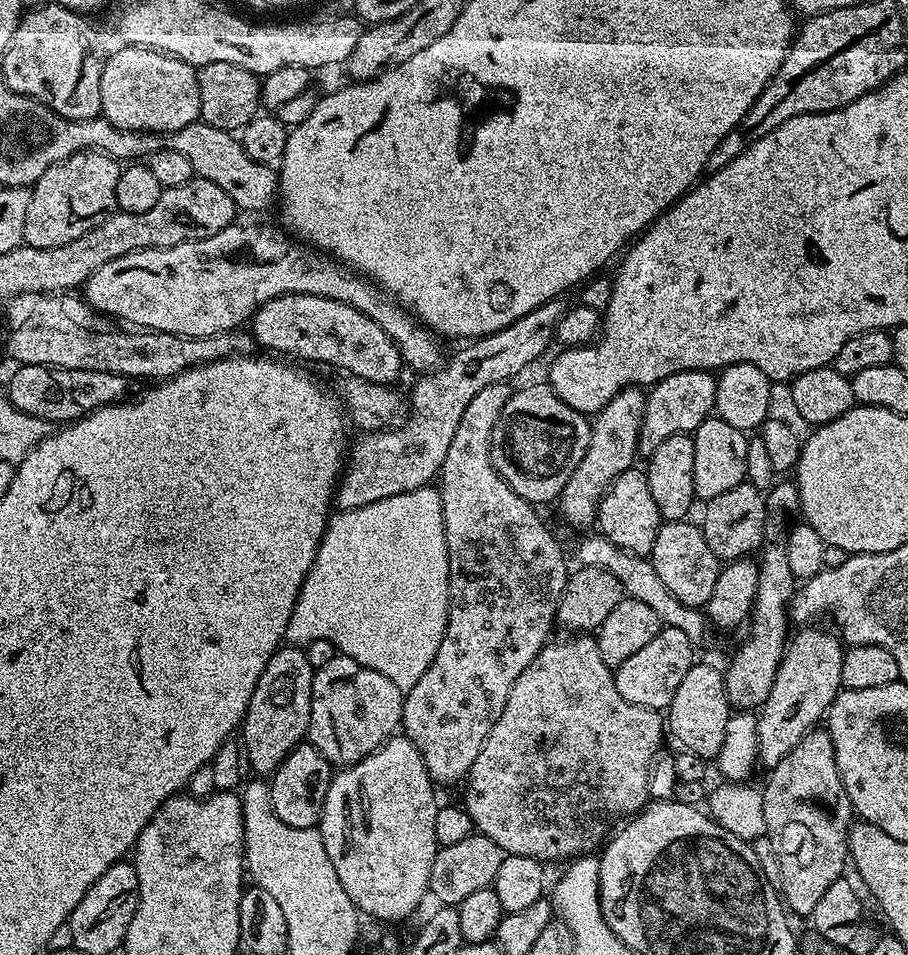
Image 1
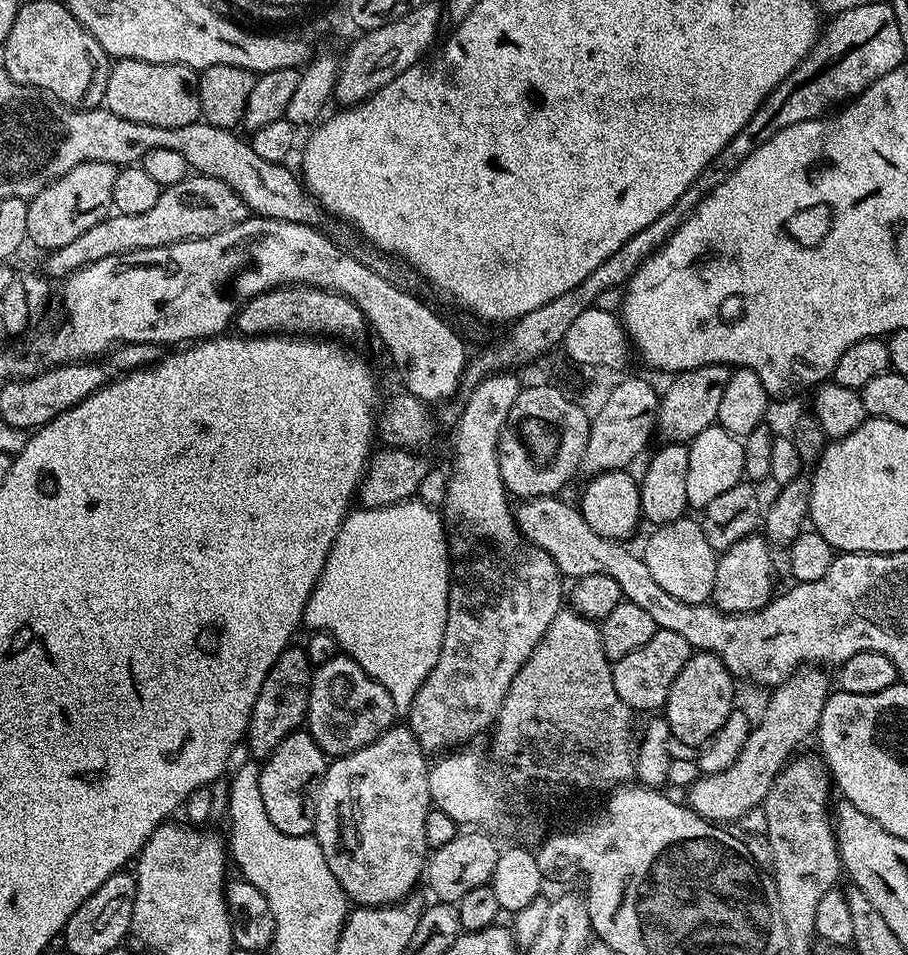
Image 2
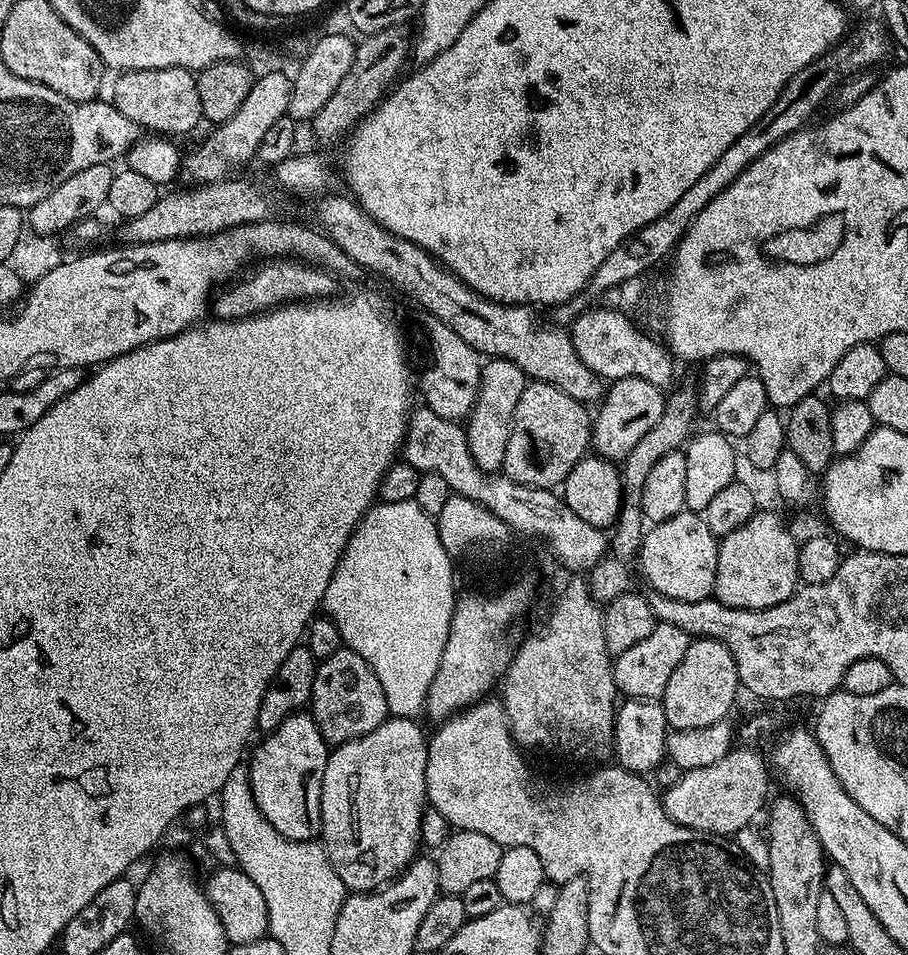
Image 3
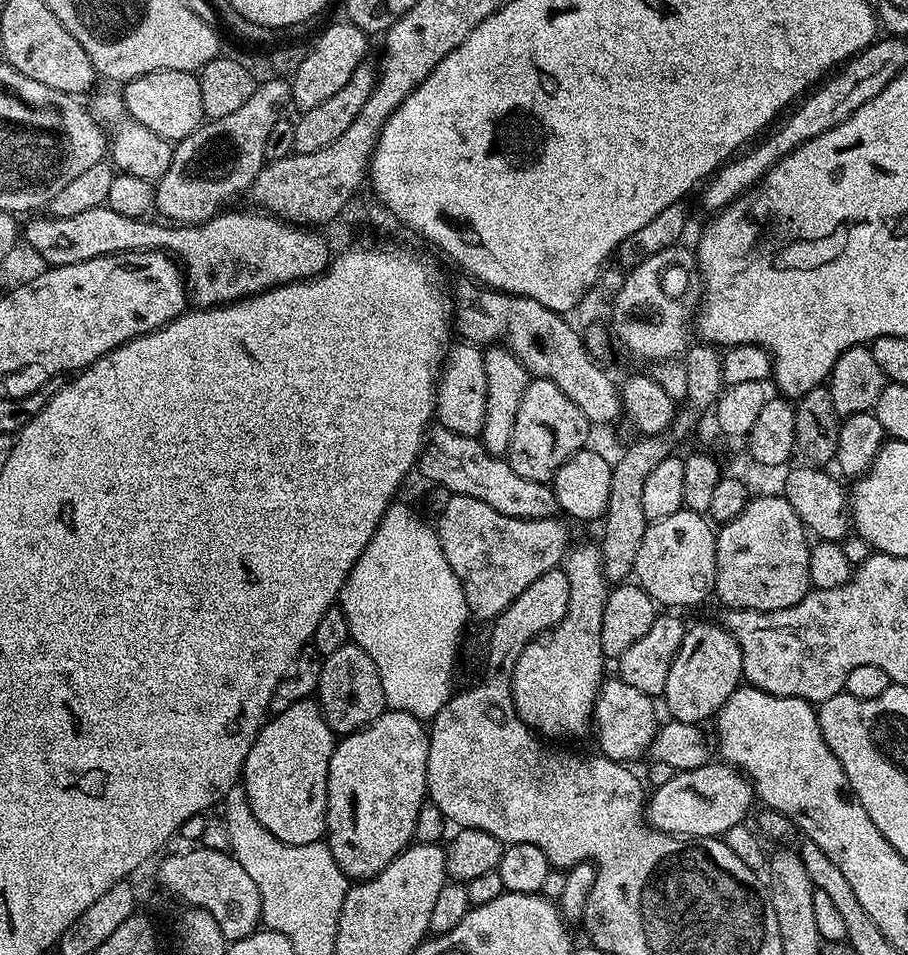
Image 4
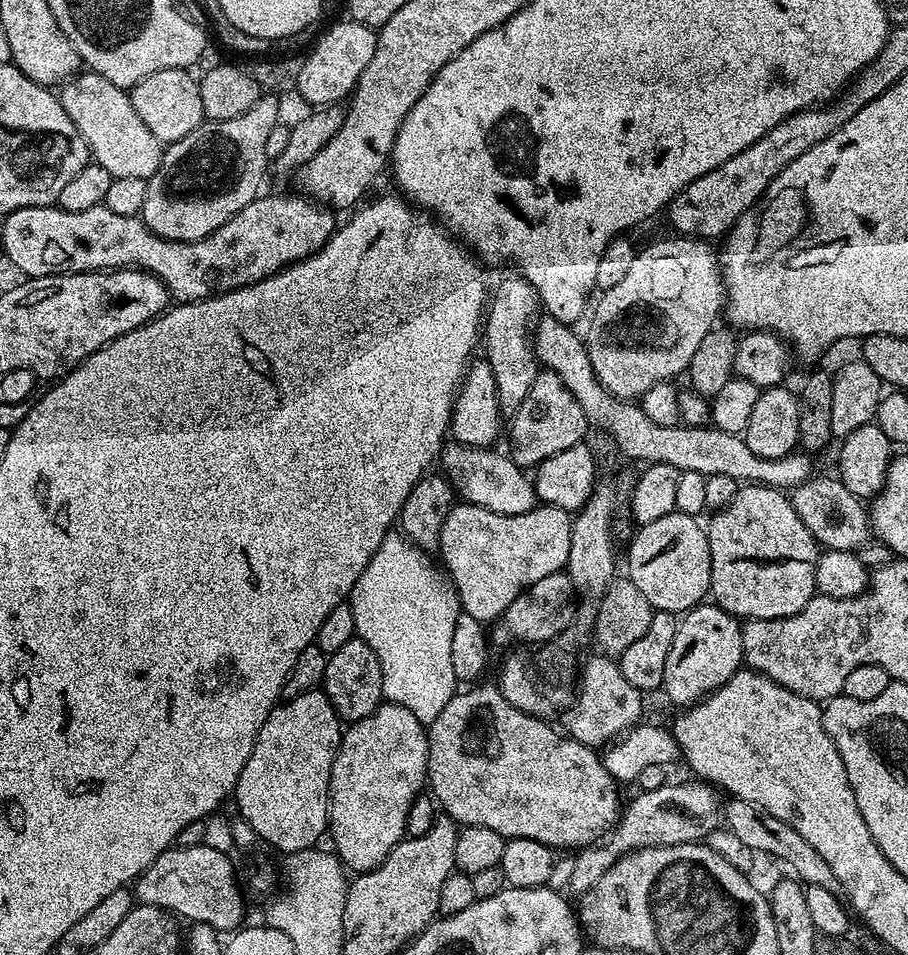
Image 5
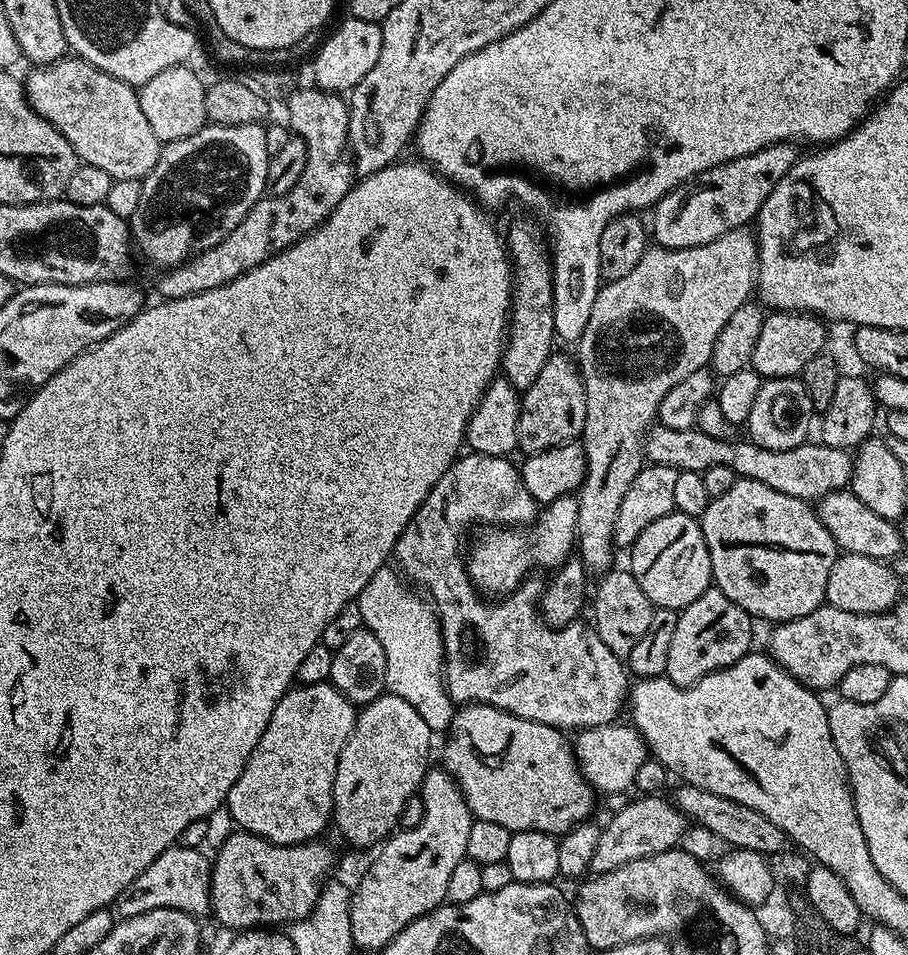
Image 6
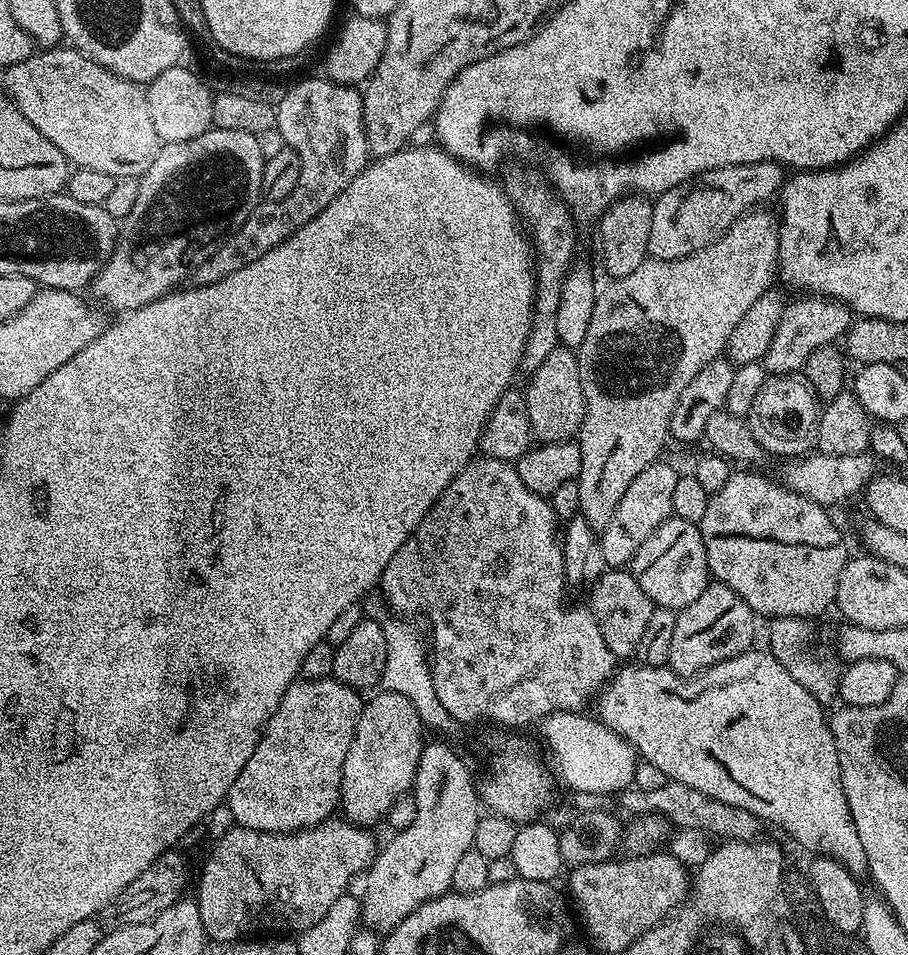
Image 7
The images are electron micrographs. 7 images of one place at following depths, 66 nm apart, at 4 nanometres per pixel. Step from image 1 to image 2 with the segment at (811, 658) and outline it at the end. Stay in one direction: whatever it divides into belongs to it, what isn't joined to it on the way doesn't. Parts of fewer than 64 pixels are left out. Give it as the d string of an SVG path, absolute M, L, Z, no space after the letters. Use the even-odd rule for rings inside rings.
M805 666L771 689L772 697L765 702L764 713L749 731L738 758L726 770L701 775L687 789L687 803L693 812L703 820L724 826L727 820L741 821L749 811L763 805L774 778L793 759L795 748L819 729L822 706L826 706L830 695L830 676L824 672L827 671L820 666Z

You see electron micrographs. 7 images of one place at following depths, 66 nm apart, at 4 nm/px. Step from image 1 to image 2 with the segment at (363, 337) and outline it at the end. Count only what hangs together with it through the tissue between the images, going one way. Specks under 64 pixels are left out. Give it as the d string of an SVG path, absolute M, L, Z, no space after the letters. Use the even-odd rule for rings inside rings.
M293 284L283 288L272 288L258 294L240 305L234 328L246 336L266 336L269 334L332 334L345 332L356 336L365 331L366 321L362 310L350 298L337 292L327 292L325 288L312 288L309 284Z

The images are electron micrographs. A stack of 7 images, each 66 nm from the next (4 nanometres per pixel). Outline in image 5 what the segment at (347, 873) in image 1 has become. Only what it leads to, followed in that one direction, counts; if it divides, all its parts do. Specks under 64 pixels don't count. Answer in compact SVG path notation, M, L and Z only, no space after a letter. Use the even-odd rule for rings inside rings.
M381 703L366 718L355 721L340 737L328 791L328 832L331 847L345 869L353 873L371 872L406 836L406 814L417 796L425 791L428 778L428 734L425 725L397 704Z

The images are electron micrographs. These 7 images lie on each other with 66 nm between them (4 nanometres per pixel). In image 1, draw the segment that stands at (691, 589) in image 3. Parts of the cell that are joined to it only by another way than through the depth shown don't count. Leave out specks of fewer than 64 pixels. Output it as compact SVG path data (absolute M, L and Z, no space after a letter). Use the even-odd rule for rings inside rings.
M687 519L661 523L654 538L650 559L658 578L666 582L666 590L670 590L670 594L674 594L678 602L691 608L703 609L707 605L710 593L714 591L714 582L718 582L722 562L714 554L714 550L710 550L703 527L699 523L688 523Z

